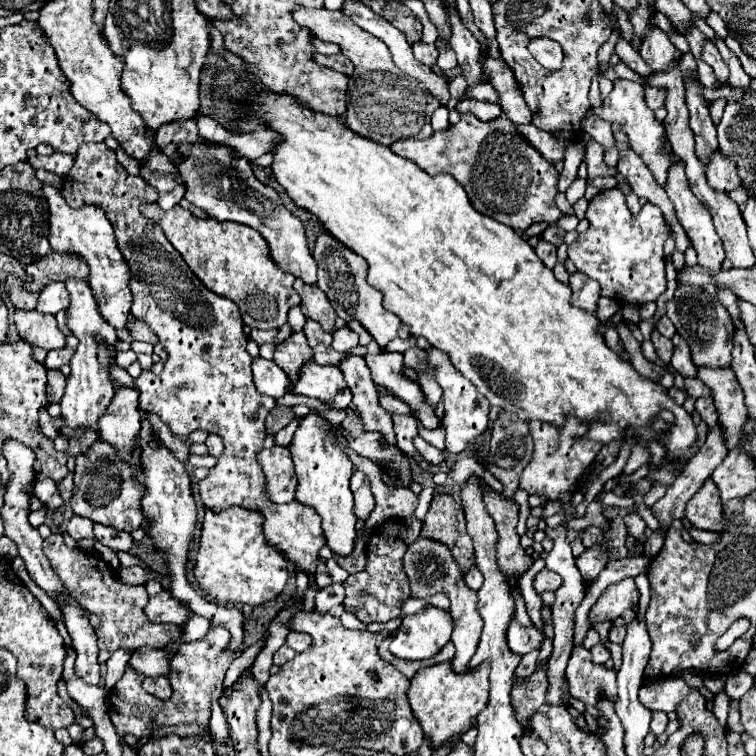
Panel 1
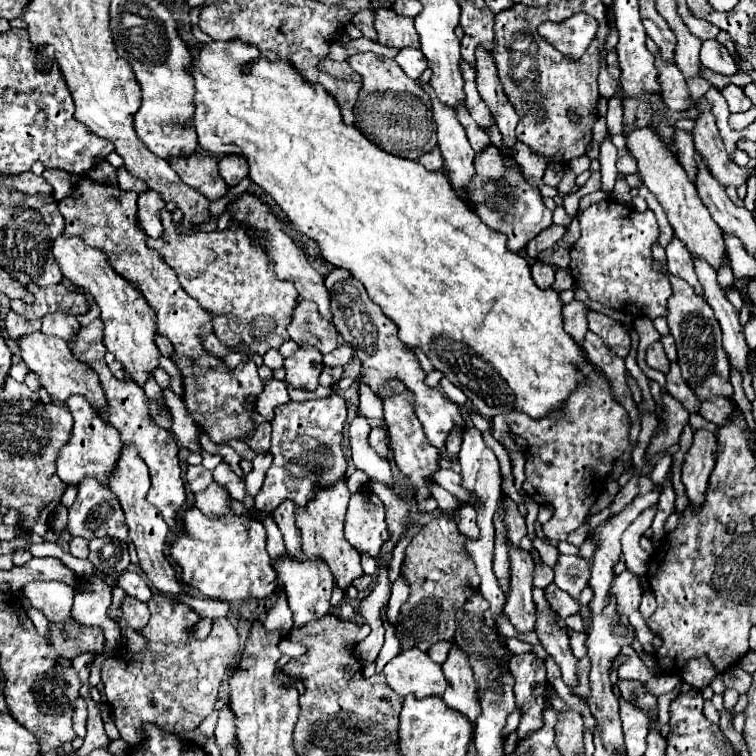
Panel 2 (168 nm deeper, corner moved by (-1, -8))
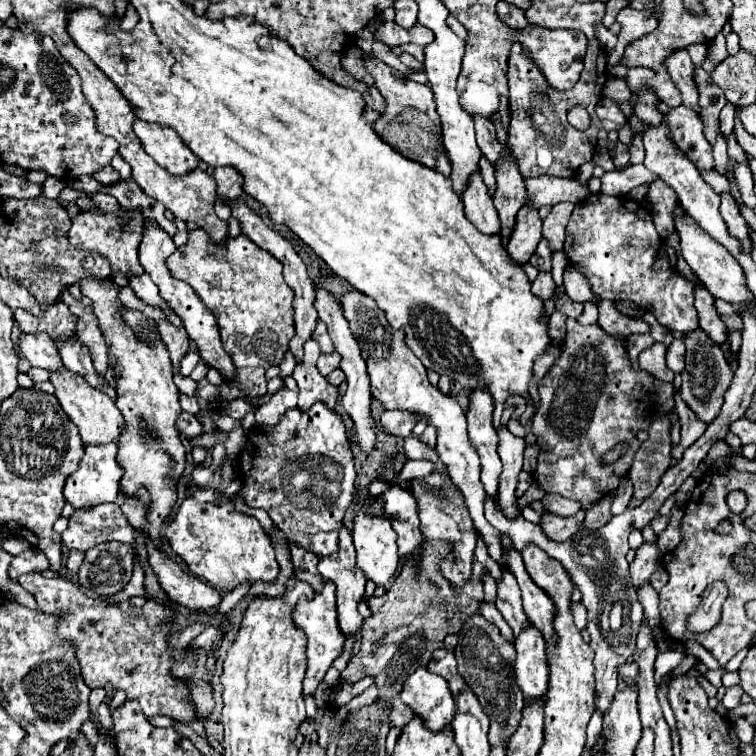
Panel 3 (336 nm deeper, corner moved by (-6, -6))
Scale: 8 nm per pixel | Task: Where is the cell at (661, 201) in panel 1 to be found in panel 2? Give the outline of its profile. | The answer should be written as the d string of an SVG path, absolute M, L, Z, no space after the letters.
M673 238L673 242L665 248L665 252L667 252L667 266L669 266L669 272L671 272L673 276L679 276L681 280L685 280L685 282L695 290L697 296L705 298L703 288L701 288L701 284L699 284L699 280L697 280L697 274L695 274L693 260L691 260L689 252L683 250L683 246L679 244L677 238Z

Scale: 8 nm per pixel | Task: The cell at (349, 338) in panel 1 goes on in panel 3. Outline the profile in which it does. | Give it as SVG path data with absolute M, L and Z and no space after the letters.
M332 352L332 354L322 354L318 358L318 370L322 376L328 376L332 370L336 370L340 366L340 354Z

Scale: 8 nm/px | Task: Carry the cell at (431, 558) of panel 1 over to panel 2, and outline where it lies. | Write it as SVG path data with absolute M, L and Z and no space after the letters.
M455 646L449 652L447 662L443 664L443 672L447 678L447 690L443 694L443 702L463 714L469 724L475 724L481 704L479 704L479 694L477 694L477 684L473 680L473 672L463 660L463 652L459 652Z

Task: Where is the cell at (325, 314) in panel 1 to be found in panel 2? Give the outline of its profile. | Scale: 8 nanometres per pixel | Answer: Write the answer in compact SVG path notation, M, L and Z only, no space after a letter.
M301 300L295 308L293 322L287 332L299 346L315 346L317 350L321 350L321 354L333 352L339 338L337 328L333 324L327 324L327 320L319 316L315 304L307 300Z

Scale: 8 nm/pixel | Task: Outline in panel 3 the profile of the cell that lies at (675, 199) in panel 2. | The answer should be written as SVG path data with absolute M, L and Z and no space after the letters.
M676 202L674 206L674 226L680 236L680 248L682 248L684 260L688 262L692 272L704 282L704 286L710 290L714 298L732 302L738 312L742 310L746 302L754 300L752 292L748 290L744 282L744 270L740 270L740 264L736 262L736 258L732 258L732 254L728 254L728 250L724 250L724 246L720 246L720 242L716 242L706 230L700 230L698 222L680 206L680 202Z

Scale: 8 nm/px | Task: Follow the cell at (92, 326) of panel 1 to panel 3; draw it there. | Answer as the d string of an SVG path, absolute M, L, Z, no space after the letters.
M96 444L96 446L86 446L84 456L80 460L80 466L74 474L68 476L66 486L64 486L64 496L74 508L84 508L84 506L96 506L102 502L116 502L120 496L120 478L124 476L120 470L120 464L116 462L116 450L118 444Z

